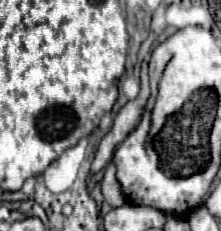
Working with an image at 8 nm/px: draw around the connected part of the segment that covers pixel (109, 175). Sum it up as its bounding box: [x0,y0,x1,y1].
[101,167,125,207]

